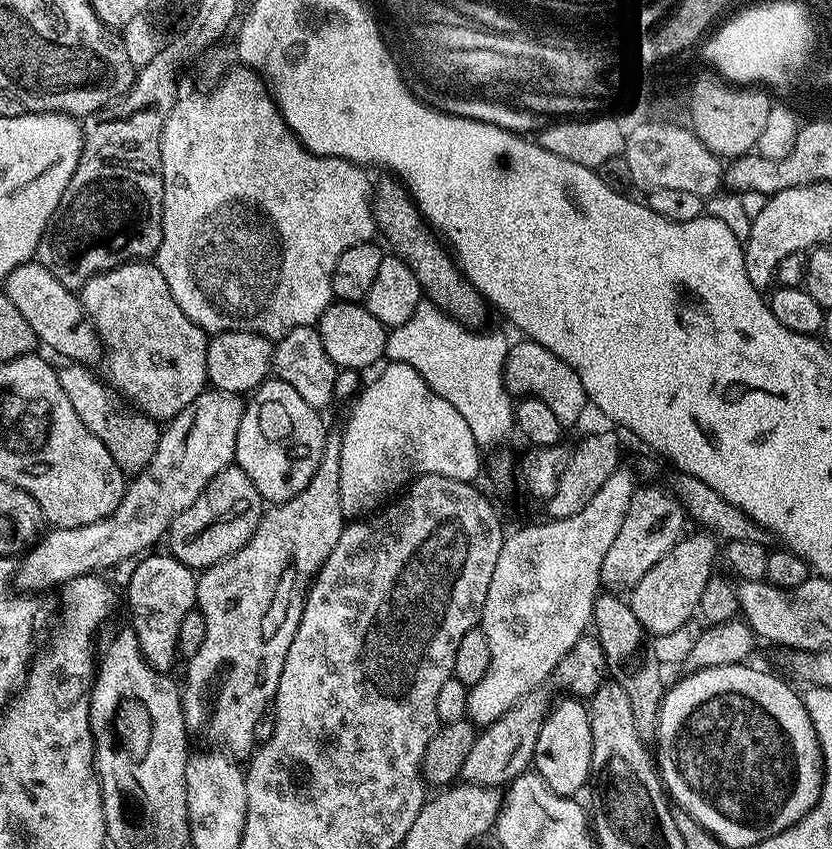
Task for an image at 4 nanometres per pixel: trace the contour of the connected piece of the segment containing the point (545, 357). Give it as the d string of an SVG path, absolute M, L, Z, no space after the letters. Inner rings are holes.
M520 338L517 344L515 341L509 347L508 357L504 363L504 387L513 397L533 396L546 402L546 406L550 406L550 411L557 416L558 422L562 422L566 426L578 423L584 416L584 408L589 407L586 390L582 390L582 378L578 378L576 371L566 362L562 362L562 358L558 358L558 354L546 350L546 346L538 346L538 342L527 338Z

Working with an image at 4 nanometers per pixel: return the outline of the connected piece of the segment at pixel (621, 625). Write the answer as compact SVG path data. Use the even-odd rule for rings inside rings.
M601 594L596 597L592 607L592 624L596 640L604 651L607 675L620 684L630 698L630 707L634 710L634 726L638 726L641 740L655 741L656 723L666 683L660 673L660 664L656 661L656 652L648 645L649 632L644 629L642 622L638 622L638 618L634 618L631 603L620 594Z

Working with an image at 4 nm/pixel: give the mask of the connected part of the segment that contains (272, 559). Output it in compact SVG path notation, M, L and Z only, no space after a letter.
M333 434L325 439L322 462L318 462L318 470L306 490L284 504L269 507L246 546L230 558L203 569L196 581L196 608L206 618L206 638L198 646L198 654L186 660L188 673L184 684L182 680L180 697L184 721L193 737L213 740L216 743L213 745L223 746L233 757L247 757L257 747L256 731L264 711L267 708L269 711L276 699L278 678L282 678L286 650L290 650L290 642L298 634L308 586L326 558L330 558L330 550L334 550L344 529L346 517L342 514L342 494L338 494L338 474L342 474L342 446L339 435Z

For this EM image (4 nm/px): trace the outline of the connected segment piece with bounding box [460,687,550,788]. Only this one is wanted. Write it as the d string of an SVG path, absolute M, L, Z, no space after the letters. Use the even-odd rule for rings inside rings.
M543 687L535 688L526 694L502 718L487 725L477 735L470 755L466 758L466 766L462 766L460 776L470 784L484 784L488 788L507 786L518 776L529 771L532 764L534 746L538 742L538 730L542 730L544 719L550 711L550 699Z

